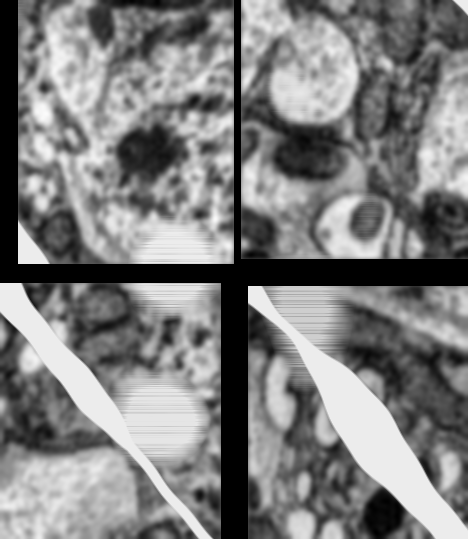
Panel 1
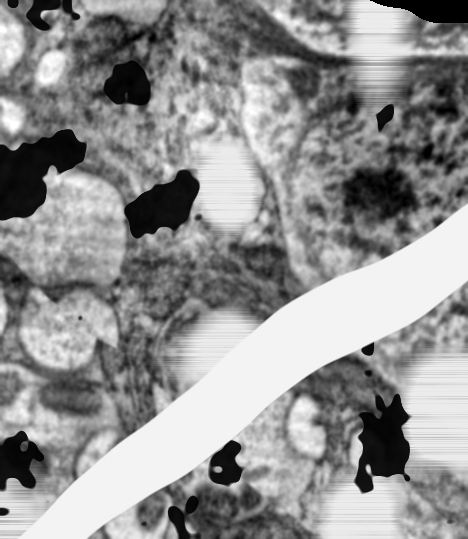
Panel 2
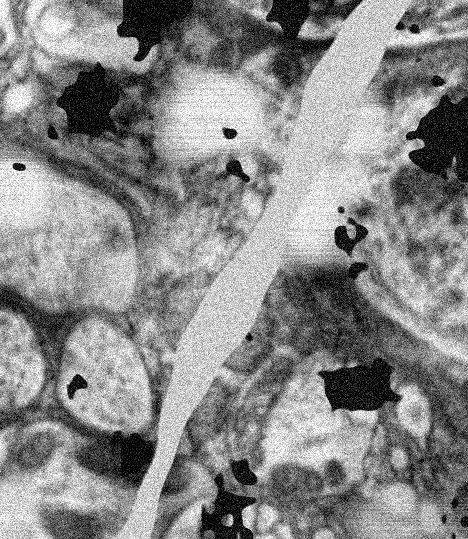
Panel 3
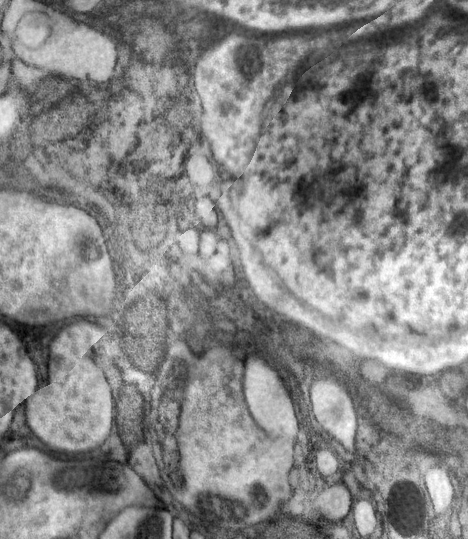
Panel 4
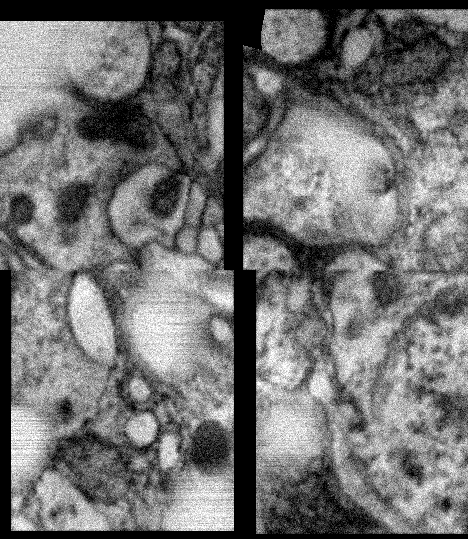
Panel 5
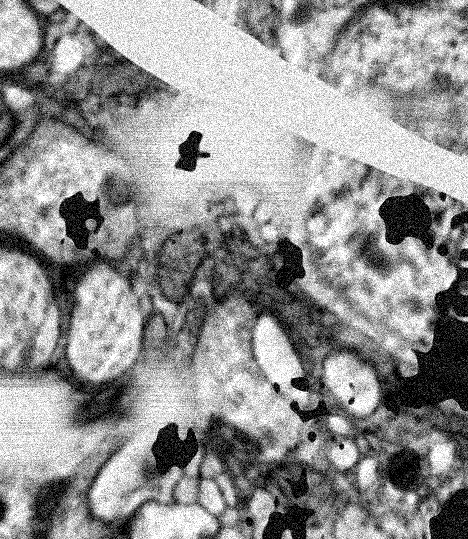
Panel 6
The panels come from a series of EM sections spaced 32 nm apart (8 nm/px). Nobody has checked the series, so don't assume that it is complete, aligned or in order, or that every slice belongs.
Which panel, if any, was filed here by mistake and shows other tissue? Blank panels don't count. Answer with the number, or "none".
none

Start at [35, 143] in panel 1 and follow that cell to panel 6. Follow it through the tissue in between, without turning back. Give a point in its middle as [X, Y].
[246, 197]

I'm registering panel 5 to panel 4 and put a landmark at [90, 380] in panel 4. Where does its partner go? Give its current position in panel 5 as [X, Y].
[132, 32]

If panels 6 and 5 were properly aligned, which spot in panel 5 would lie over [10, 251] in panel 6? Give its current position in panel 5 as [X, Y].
[260, 237]

